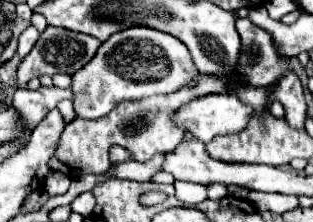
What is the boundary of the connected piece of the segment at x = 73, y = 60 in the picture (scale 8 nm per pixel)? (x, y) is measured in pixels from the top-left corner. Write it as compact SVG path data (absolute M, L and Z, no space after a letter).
M47 26L47 30L39 36L37 44L33 46L31 54L19 64L19 88L25 88L25 84L31 80L31 78L39 78L43 74L69 74L73 76L77 70L81 70L85 64L91 62L91 58L97 54L101 46L101 40L93 38L93 36L85 36L85 34L79 34L79 32L65 32L63 28L53 28L53 26Z

